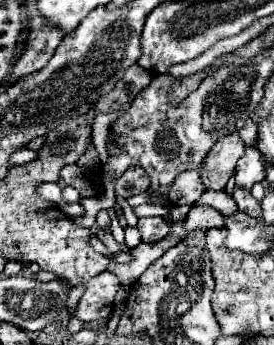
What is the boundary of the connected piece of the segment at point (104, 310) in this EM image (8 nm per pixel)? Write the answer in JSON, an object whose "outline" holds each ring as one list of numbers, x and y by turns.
{"outline":[[108,271,92,277,86,285,84,295,80,297,80,301,76,305,74,317,84,323,90,323,96,319,106,319,112,311,112,303,114,303,118,285,120,285,118,277]]}

